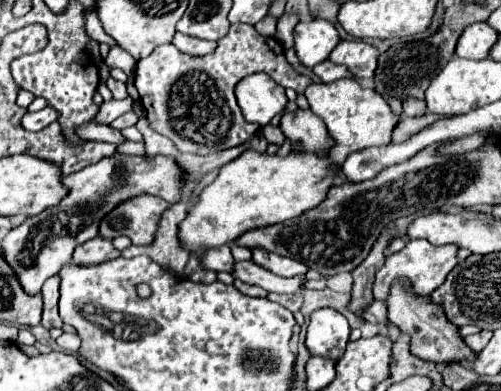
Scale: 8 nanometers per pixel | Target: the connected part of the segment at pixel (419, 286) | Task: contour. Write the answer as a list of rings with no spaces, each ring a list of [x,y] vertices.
[[[409,240],[407,246],[401,252],[395,252],[389,256],[389,260],[379,268],[375,286],[373,286],[373,296],[379,300],[385,300],[389,294],[389,286],[395,278],[409,278],[413,284],[413,292],[419,296],[429,296],[435,288],[439,288],[447,274],[457,266],[457,250],[459,246],[455,244],[445,244],[445,246],[433,246],[427,240]]]

